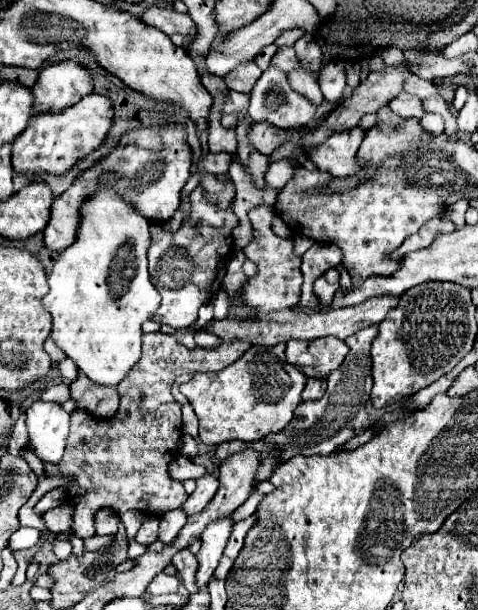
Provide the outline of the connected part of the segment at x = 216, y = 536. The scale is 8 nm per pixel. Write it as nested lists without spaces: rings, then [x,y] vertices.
[[[227,515],[227,517],[213,521],[211,525],[207,525],[205,531],[201,533],[201,549],[197,553],[197,561],[199,561],[197,585],[199,585],[199,589],[203,589],[209,583],[211,573],[215,571],[215,567],[223,555],[223,549],[229,541],[231,529],[233,529],[233,517]]]

